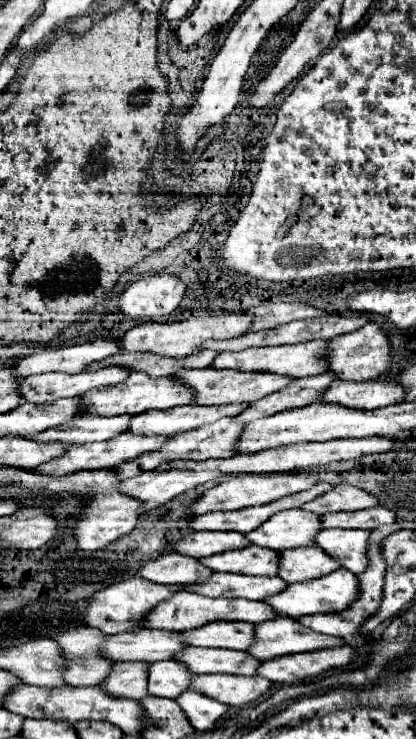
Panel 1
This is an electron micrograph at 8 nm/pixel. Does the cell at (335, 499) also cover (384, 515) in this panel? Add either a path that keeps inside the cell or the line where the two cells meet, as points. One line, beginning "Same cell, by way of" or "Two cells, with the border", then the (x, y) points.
Two cells, with the border (321, 517), (324, 514), (341, 511), (363, 510), (366, 508), (376, 507), (380, 504)

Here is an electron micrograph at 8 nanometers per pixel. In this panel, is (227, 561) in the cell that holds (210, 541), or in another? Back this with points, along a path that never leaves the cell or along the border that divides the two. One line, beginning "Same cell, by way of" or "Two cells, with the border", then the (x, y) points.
Two cells, with the border (200, 559), (215, 556), (216, 554), (221, 554), (222, 552), (241, 550), (242, 548), (247, 548), (248, 546), (253, 545)

